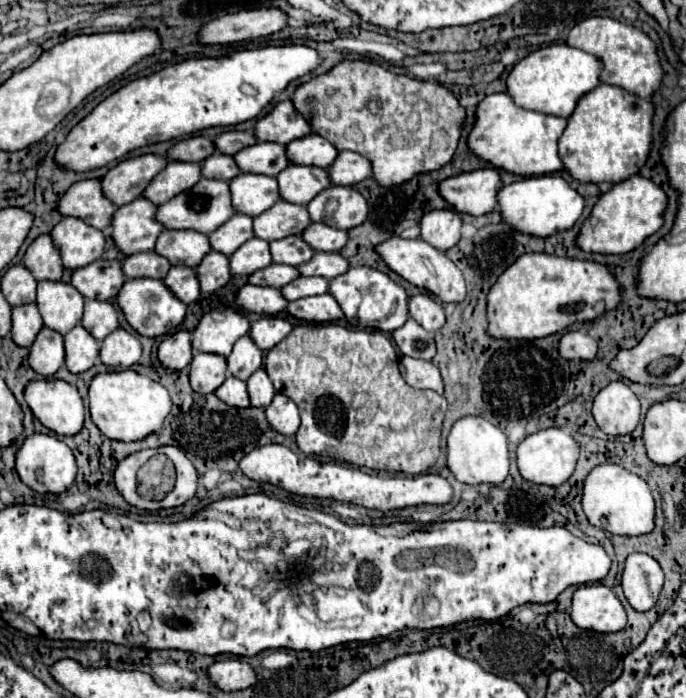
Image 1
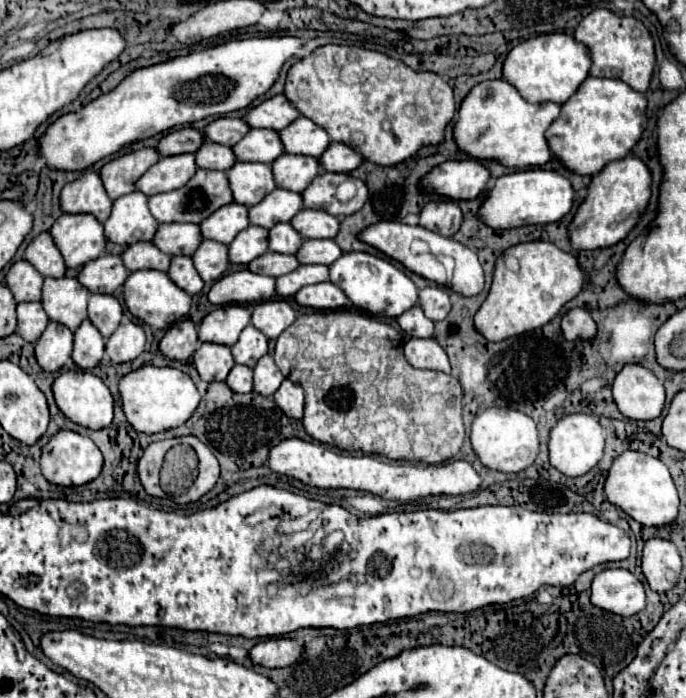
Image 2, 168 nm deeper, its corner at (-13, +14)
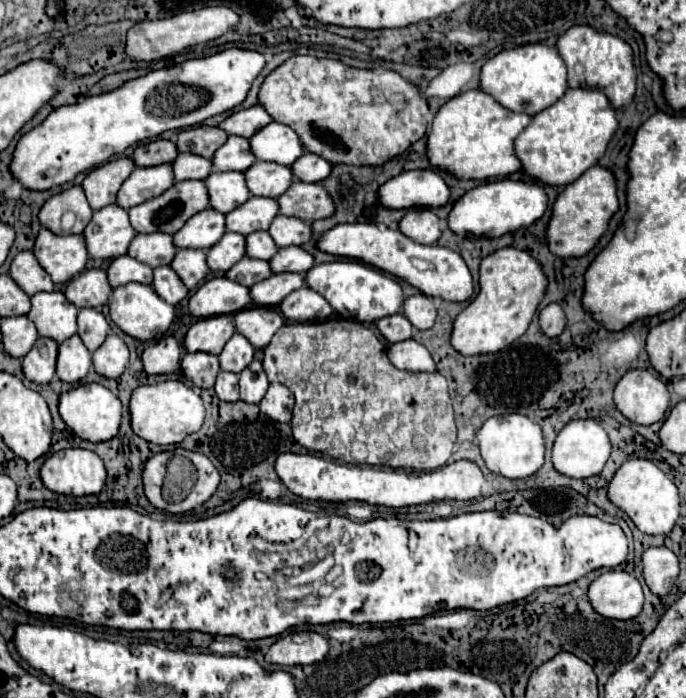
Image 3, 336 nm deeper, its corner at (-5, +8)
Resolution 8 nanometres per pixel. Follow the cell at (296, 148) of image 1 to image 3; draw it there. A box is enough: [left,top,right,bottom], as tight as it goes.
[249,121,303,165]

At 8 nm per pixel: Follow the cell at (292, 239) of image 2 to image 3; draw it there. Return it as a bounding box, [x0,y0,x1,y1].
[245,231,279,261]

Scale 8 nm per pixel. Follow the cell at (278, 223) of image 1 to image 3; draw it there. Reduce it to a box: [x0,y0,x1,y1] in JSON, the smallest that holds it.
[225,197,277,235]

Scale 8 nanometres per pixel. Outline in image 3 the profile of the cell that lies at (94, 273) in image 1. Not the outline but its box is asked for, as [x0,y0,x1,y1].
[65,269,111,307]

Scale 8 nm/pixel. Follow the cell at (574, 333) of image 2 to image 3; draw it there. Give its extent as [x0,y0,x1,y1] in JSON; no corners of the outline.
[539,303,567,337]

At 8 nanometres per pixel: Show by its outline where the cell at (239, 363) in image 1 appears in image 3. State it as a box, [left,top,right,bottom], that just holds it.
[219,333,255,373]

